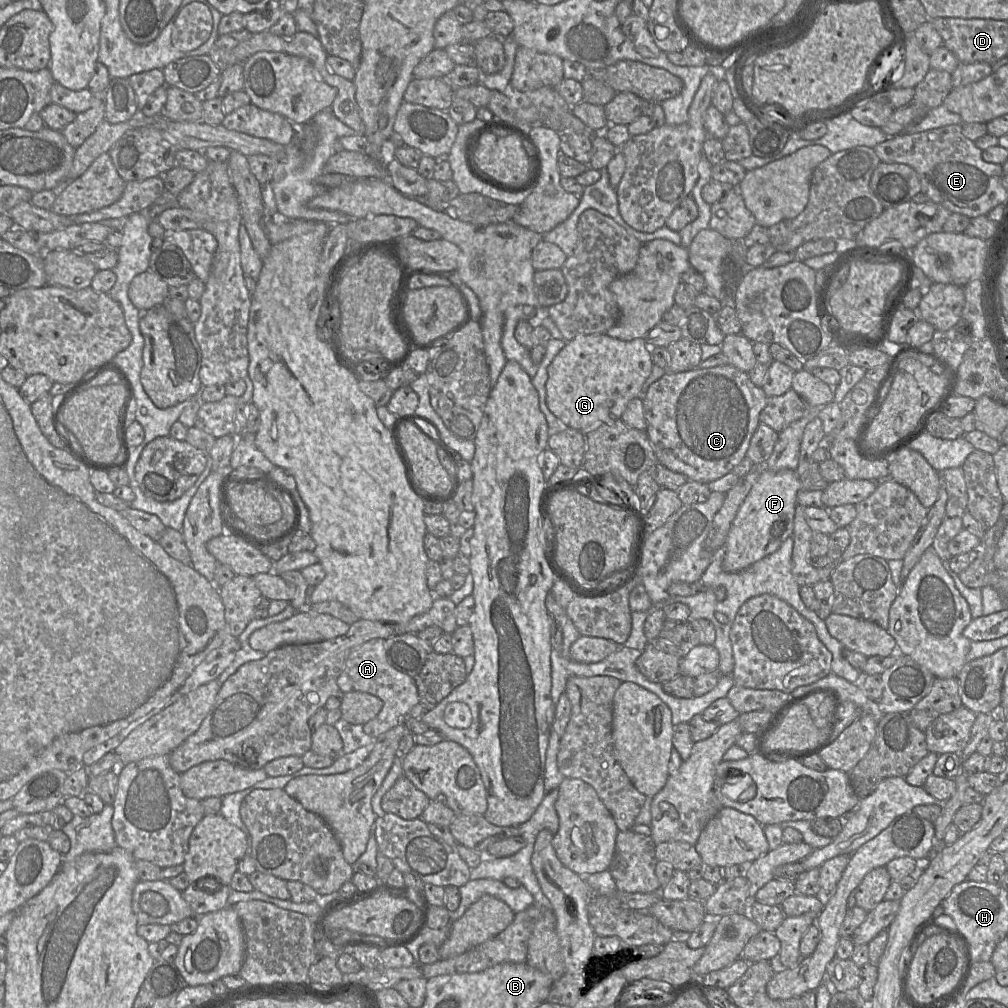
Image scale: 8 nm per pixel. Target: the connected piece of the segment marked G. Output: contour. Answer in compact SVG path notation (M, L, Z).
M606 334L578 335L548 366L546 405L567 427L585 435L597 425L621 422L629 401L641 395L652 367L651 348L644 338L623 341Z

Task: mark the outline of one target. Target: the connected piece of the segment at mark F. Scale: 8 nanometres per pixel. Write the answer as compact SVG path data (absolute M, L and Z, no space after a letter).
M760 467L757 481L752 486L732 522L724 547L722 568L726 572L741 571L760 559L775 552L793 533L796 497L801 490L801 481L794 470L771 471Z

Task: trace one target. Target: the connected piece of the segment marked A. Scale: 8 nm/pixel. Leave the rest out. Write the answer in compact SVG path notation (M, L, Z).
M374 638L352 649L337 679L338 687L344 693L366 692L382 700L383 707L378 715L363 725L364 732L374 739L403 722L409 710L419 703L414 678L398 671L388 662L385 640Z

